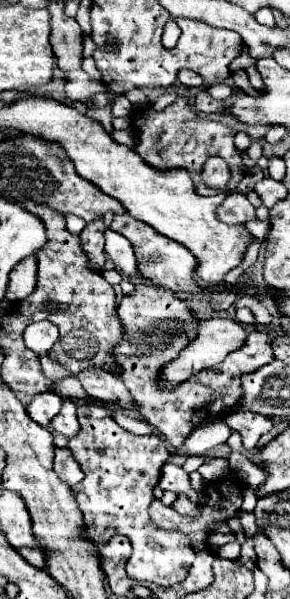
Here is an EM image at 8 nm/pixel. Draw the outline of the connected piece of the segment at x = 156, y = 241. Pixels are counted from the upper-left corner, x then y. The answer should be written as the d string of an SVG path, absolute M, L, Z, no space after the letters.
M128 213L116 215L110 229L118 231L132 243L132 249L138 261L138 271L142 273L142 277L154 281L156 285L172 289L172 291L190 291L190 293L204 291L194 279L194 255L182 249L182 245L178 245L176 241L166 241L166 237L162 237L160 233L154 233L154 229L150 229L148 225L142 225L142 221L130 217Z

